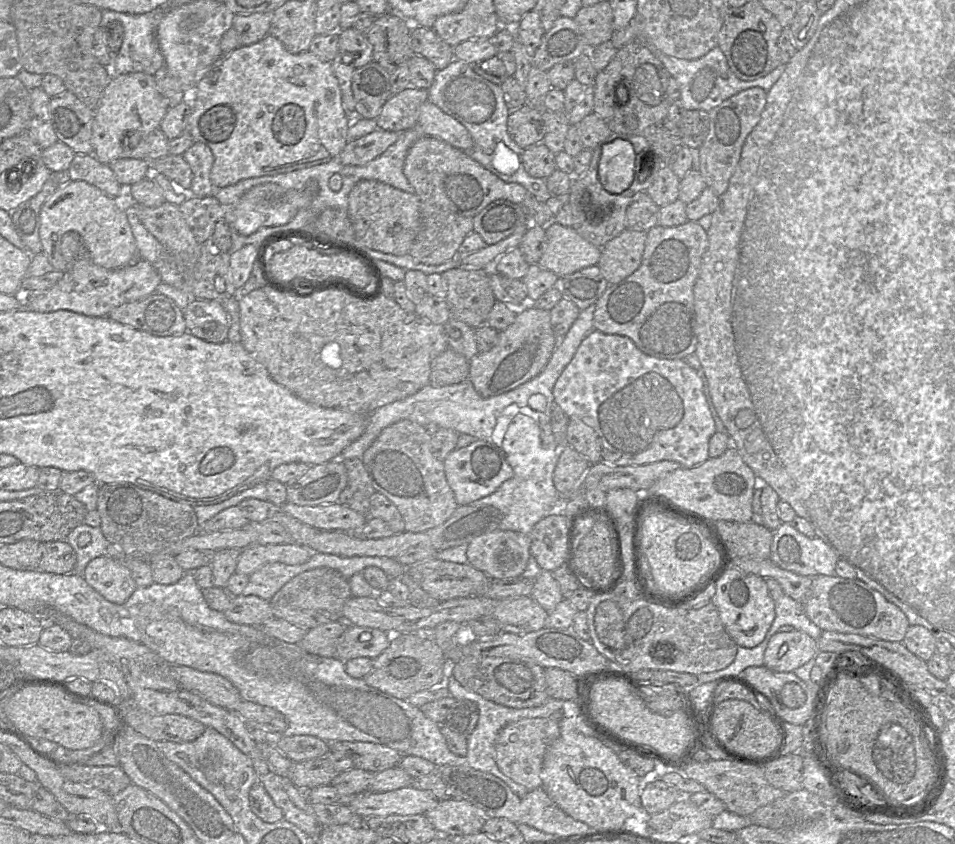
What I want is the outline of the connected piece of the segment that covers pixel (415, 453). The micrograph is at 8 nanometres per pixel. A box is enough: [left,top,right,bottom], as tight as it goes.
[361,419,459,532]

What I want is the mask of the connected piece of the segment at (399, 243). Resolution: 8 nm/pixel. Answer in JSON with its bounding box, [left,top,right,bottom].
[347,180,420,256]

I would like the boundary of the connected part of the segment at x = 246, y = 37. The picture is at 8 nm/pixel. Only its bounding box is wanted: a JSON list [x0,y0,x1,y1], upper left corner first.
[232,12,271,46]

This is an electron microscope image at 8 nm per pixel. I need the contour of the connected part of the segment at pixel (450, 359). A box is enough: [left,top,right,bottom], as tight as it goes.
[429,347,470,387]

